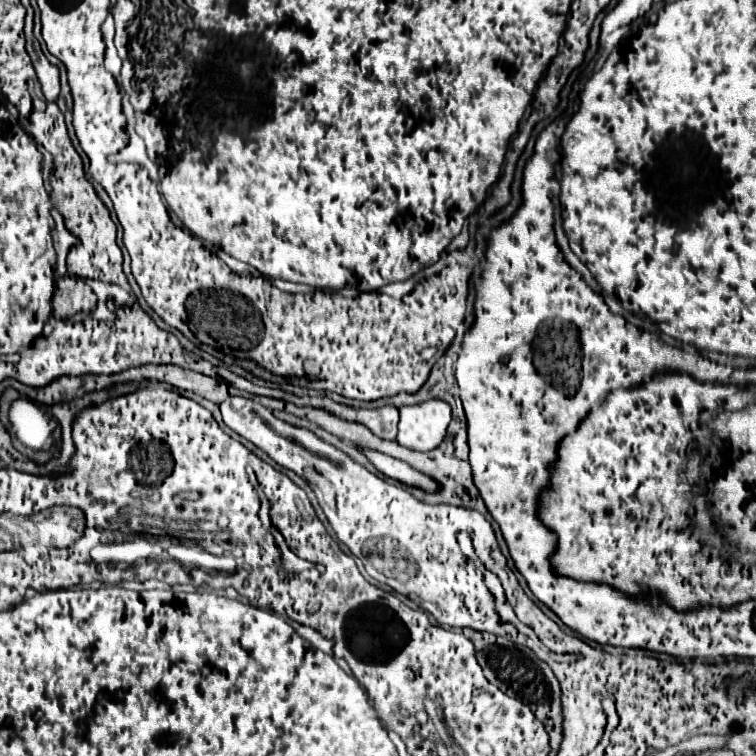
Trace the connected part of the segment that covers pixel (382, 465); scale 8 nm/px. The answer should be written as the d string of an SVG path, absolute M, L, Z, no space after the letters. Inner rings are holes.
M358 447L360 453L364 453L368 457L368 461L384 475L392 477L392 479L398 479L402 483L408 483L408 485L416 485L416 487L422 487L426 491L436 491L438 489L438 483L434 479L430 479L428 475L412 469L410 465L406 465L404 461L398 461L390 455L384 455L380 451L366 451L366 447Z

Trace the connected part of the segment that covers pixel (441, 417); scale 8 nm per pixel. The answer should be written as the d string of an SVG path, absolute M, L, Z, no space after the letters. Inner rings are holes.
M428 399L416 405L400 407L396 441L408 449L430 451L446 435L450 423L450 405L442 399Z

